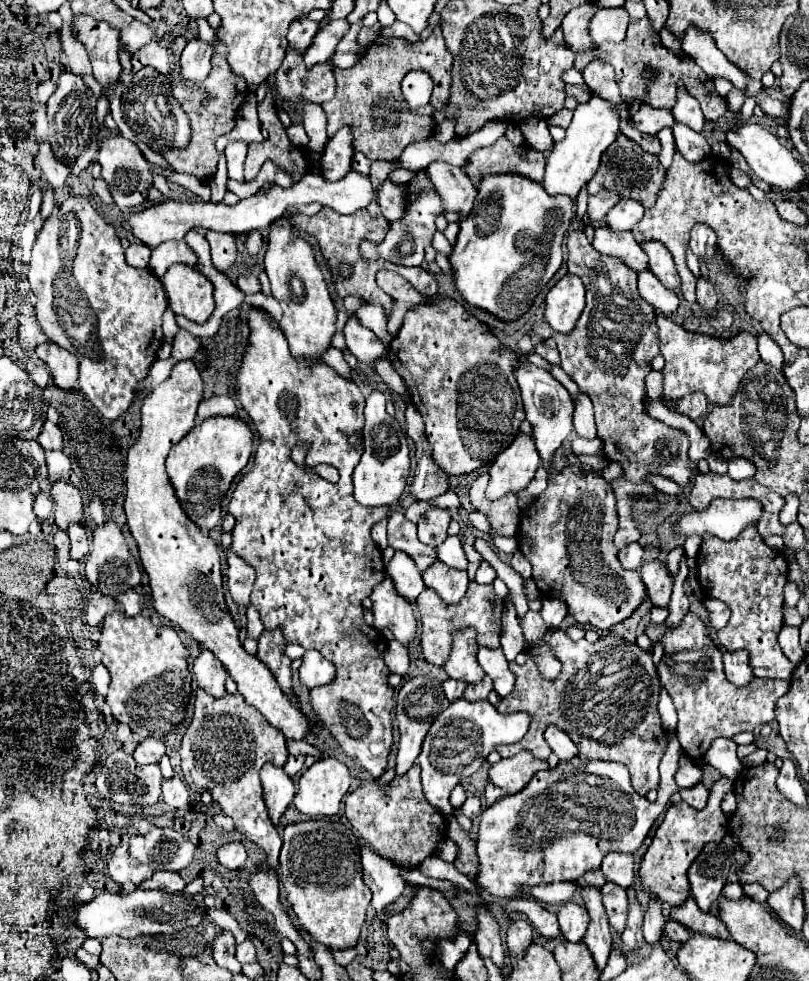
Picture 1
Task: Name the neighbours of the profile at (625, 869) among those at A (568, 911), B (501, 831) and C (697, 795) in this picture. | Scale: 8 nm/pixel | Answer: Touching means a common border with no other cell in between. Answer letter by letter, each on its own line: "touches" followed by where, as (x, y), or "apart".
A: apart
B: touches (613, 851)
C: apart

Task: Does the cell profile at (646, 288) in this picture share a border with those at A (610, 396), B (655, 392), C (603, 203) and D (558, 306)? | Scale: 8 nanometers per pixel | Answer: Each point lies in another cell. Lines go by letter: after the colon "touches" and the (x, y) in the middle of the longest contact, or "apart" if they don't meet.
A: touches (644, 298)
B: apart
C: apart
D: apart

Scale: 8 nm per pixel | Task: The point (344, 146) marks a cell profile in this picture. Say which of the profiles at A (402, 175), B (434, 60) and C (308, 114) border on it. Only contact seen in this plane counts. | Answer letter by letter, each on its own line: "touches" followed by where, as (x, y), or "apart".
A: apart
B: touches (352, 134)
C: touches (325, 146)

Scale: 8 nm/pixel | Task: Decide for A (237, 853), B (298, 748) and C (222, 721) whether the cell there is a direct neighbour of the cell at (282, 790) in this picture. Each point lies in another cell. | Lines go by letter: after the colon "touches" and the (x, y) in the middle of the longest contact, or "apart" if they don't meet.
A: apart
B: apart
C: touches (262, 789)

